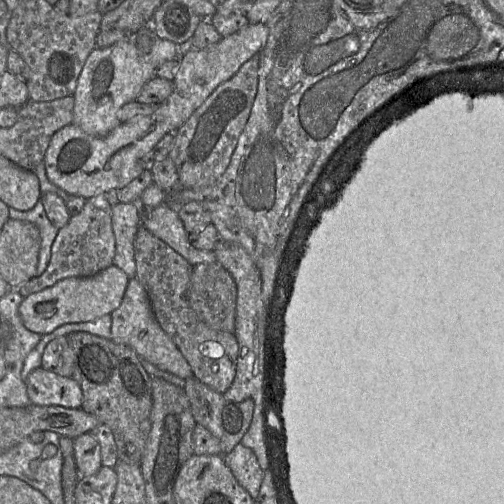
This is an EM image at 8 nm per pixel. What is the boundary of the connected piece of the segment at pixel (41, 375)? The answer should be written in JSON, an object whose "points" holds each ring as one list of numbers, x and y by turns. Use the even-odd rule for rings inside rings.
{"points":[[39,367,28,374,25,384,32,404,81,408,82,390,72,377,64,377]]}

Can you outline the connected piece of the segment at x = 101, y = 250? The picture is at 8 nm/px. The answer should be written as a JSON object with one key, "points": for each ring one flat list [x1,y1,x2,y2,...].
{"points":[[99,194,87,199,82,211,77,215,71,216,69,222,59,229,51,248,49,264,44,273,40,276,33,277,14,290,21,293,23,297,27,297,33,293,52,287,60,280,70,277,92,277,107,267,112,266,116,253,116,242,112,228,112,207,117,202,110,194]]}

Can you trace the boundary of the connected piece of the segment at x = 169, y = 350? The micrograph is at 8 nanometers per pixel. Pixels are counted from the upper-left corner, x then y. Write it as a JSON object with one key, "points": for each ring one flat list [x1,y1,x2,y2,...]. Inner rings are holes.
{"points":[[136,277,129,280,121,305,110,315,112,319,112,341,131,347,139,358,146,359,160,370,185,380,194,377,189,364,178,347,159,325,148,294]]}

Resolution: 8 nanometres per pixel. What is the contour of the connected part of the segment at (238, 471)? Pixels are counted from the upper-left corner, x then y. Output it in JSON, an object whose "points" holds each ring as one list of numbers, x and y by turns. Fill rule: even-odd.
{"points":[[239,443,229,454,223,456,237,482,255,500,260,492,264,471,260,468,254,452]]}

